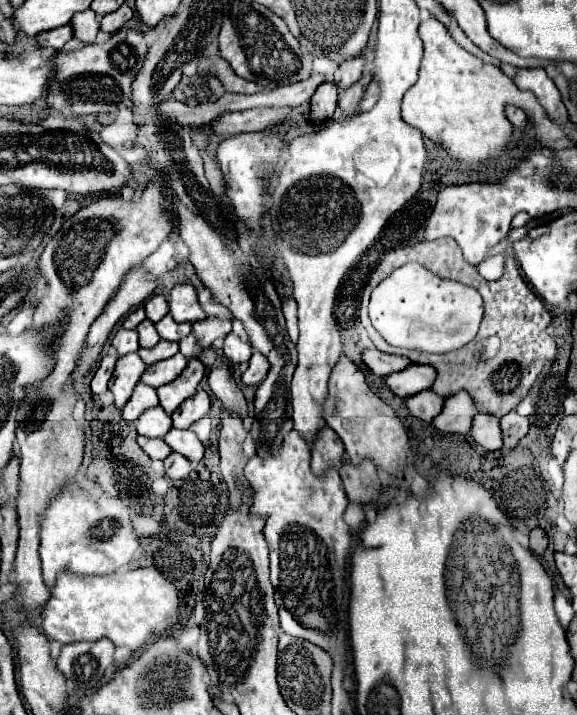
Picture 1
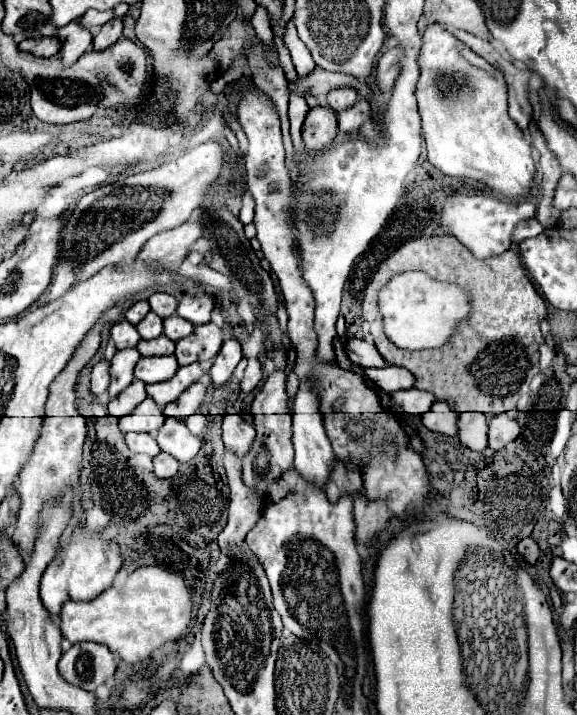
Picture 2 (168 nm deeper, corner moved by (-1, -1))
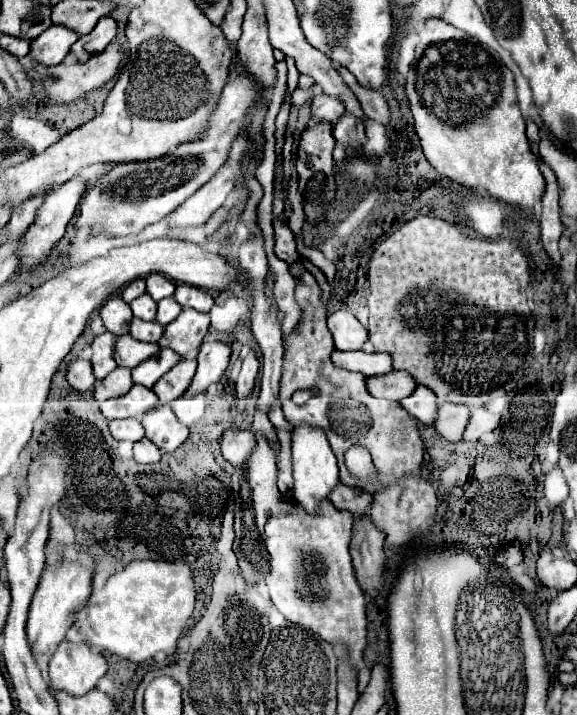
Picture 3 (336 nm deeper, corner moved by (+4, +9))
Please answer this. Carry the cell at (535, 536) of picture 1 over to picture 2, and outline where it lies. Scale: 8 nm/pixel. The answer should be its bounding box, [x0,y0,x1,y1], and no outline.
[517,537,539,565]

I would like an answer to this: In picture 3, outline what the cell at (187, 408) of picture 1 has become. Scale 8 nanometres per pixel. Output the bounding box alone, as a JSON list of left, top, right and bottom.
[152,357,196,403]

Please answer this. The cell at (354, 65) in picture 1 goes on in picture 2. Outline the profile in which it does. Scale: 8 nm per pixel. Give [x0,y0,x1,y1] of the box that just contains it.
[327,87,357,113]

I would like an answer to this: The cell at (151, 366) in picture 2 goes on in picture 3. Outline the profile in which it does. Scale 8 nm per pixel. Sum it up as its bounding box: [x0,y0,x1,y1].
[114,335,158,367]

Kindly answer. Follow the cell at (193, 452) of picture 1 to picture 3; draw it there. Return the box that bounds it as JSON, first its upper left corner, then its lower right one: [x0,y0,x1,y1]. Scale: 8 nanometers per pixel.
[142,405,188,451]

